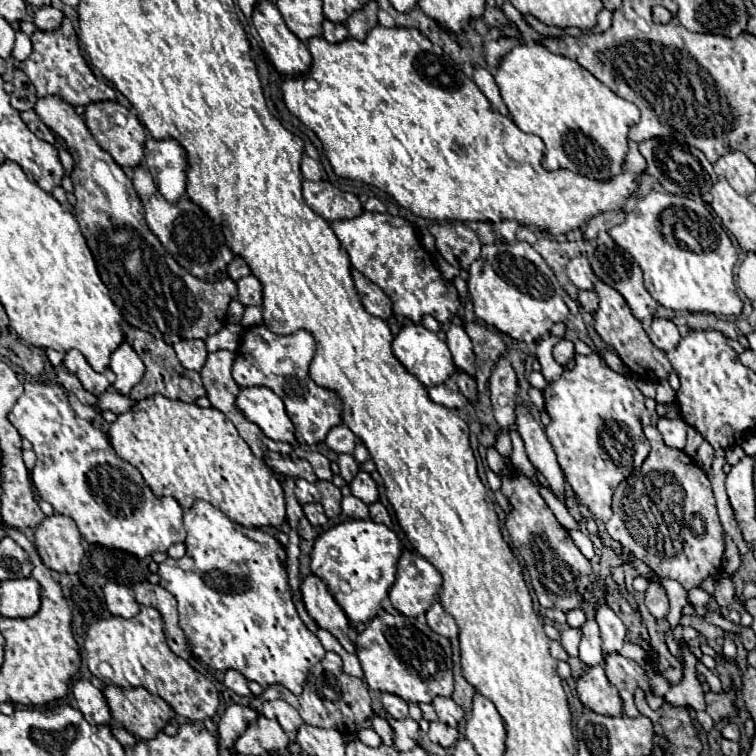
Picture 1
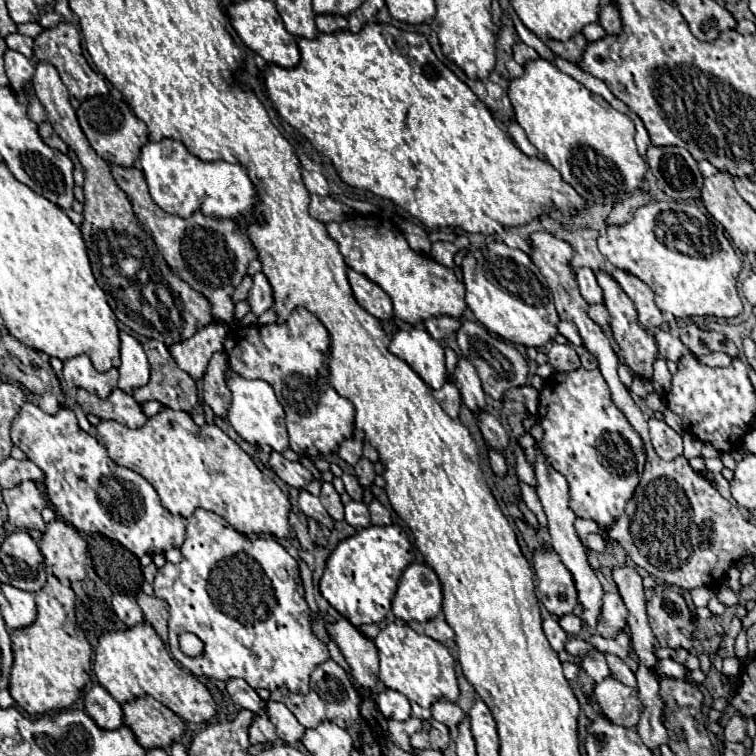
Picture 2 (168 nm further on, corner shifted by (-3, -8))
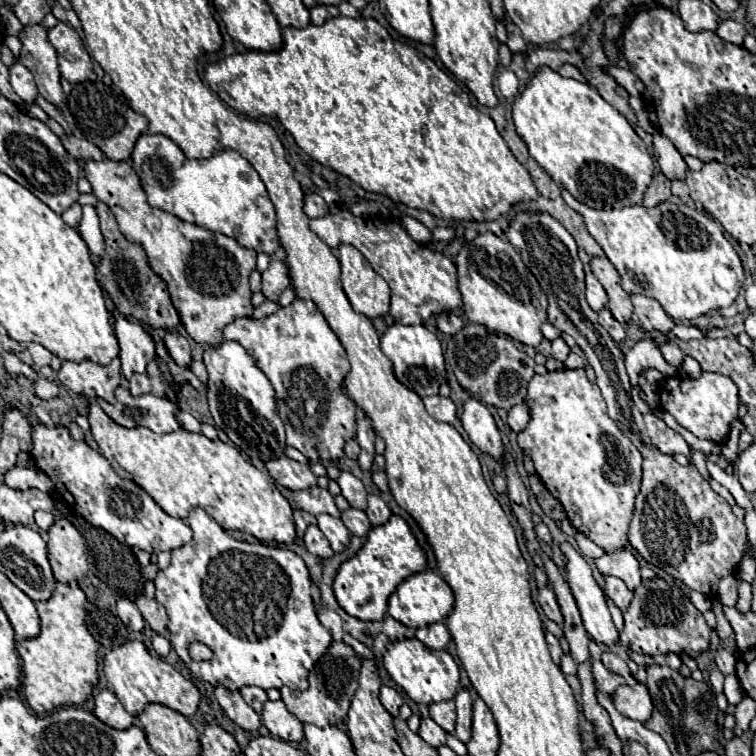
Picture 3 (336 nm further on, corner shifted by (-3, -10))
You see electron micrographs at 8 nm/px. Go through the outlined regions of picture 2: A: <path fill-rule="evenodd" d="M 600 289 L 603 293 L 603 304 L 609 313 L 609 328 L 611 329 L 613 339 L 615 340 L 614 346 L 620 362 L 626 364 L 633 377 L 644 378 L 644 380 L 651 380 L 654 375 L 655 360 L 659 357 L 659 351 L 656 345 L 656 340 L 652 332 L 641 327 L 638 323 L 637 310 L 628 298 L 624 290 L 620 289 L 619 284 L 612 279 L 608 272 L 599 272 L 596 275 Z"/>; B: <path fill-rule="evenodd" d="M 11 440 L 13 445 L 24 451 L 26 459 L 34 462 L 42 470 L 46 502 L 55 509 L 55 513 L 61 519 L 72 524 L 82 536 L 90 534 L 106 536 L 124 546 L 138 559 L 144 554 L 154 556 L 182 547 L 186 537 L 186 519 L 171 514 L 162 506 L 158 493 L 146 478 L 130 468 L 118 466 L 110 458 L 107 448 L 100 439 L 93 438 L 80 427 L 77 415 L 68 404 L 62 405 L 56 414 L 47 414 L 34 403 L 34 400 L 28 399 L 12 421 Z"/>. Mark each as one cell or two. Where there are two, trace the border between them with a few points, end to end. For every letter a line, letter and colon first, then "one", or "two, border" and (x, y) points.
A: one
B: one

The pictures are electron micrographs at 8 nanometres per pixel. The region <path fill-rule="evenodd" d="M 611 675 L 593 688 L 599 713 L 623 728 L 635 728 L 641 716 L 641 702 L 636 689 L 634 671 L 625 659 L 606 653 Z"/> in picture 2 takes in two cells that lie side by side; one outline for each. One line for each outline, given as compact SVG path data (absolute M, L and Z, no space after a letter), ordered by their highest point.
M606 653L606 660L608 663L608 669L610 669L611 676L615 680L624 684L628 688L636 688L636 678L634 671L628 667L625 659L619 658L616 654Z
M611 675L593 688L599 713L623 728L635 728L641 716L641 702L637 689L624 686Z

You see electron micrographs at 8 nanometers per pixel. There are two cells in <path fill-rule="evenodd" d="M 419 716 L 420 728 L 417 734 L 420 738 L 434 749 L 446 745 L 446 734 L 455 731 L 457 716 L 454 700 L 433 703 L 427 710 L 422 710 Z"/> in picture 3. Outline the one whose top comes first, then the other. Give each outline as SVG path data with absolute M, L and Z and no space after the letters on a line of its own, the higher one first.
M443 700L442 702L433 703L428 707L429 716L432 720L445 730L448 734L453 734L456 723L456 707L454 700Z
M424 709L419 714L420 716L420 728L418 733L420 738L427 742L428 745L433 746L434 749L438 749L439 746L446 745L446 732L442 730L431 716L429 716L428 710Z

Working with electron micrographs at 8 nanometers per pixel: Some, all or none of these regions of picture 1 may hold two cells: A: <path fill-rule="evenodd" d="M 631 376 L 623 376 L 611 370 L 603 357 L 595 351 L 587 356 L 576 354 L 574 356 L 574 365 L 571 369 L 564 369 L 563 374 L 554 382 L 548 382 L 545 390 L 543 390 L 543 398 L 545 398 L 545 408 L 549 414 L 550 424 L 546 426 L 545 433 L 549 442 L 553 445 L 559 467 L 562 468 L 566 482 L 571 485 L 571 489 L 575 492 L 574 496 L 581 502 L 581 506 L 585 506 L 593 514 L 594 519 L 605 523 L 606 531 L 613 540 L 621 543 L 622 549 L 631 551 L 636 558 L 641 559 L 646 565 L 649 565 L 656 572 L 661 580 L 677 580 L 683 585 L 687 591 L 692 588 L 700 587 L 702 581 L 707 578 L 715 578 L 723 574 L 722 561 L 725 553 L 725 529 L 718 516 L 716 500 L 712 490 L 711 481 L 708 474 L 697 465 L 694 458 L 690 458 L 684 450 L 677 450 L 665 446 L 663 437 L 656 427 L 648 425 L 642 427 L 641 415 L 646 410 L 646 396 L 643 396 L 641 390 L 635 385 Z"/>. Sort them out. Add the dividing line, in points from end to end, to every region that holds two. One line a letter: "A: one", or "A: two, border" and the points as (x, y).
A: two, border (642, 427), (649, 445), (648, 453), (642, 464), (613, 491), (611, 515), (605, 524)

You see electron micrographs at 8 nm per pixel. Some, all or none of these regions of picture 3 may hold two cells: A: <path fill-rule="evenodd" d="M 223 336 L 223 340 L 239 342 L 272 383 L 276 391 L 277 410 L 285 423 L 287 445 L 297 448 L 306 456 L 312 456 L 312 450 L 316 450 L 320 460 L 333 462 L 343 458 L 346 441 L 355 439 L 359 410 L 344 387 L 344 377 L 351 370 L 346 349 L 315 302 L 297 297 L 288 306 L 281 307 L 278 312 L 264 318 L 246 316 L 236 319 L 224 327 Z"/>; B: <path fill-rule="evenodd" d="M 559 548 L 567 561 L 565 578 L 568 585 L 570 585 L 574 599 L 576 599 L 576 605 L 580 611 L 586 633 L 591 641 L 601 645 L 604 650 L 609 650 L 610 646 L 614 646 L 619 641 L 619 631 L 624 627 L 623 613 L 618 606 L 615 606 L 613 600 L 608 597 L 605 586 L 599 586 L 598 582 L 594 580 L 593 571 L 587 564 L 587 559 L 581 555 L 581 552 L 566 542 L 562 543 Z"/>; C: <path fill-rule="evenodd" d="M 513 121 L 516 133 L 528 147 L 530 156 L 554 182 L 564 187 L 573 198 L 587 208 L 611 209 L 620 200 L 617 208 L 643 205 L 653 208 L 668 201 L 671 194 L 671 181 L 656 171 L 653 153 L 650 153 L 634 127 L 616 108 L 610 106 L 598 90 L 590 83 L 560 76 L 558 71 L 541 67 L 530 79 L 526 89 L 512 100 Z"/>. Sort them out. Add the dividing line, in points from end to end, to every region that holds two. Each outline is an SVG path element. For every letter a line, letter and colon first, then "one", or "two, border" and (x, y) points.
A: one
B: two, border (601, 587), (600, 589), (610, 612), (610, 617), (618, 631)
C: two, border (656, 171), (645, 190), (641, 201), (642, 204)

